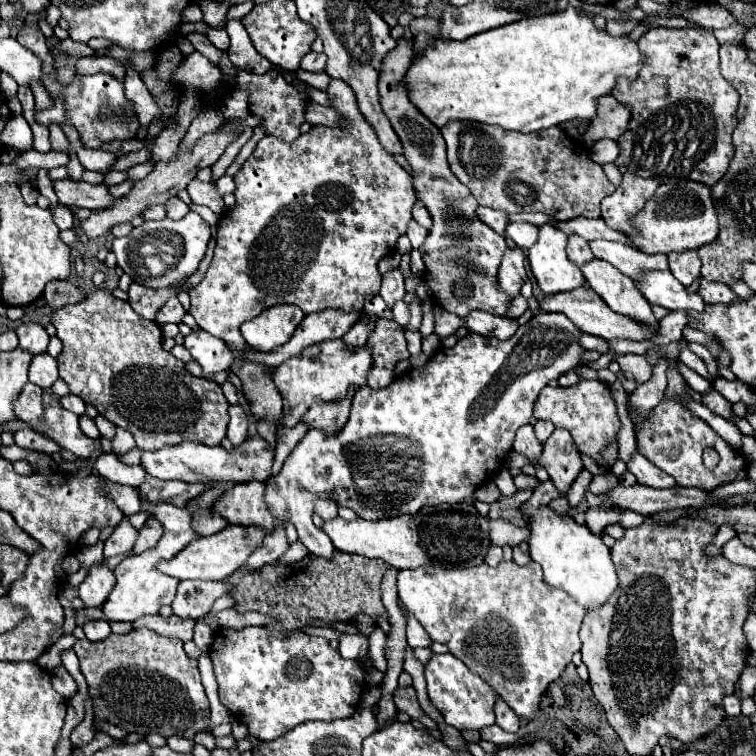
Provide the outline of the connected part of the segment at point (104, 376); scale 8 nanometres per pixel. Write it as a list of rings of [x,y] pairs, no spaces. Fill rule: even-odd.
[[[95,290],[77,304],[63,306],[53,312],[51,322],[57,328],[57,336],[63,342],[63,350],[57,356],[59,378],[65,380],[69,392],[83,402],[93,404],[101,416],[115,426],[129,430],[141,450],[159,450],[163,446],[175,446],[185,440],[217,446],[225,438],[229,424],[229,402],[225,400],[221,386],[213,380],[195,378],[185,370],[171,352],[163,350],[163,332],[153,320],[145,320],[133,312],[129,302],[115,298],[109,290]]]

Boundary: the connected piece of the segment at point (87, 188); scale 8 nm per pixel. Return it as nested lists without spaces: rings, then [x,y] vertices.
[[[71,178],[65,180],[53,180],[53,190],[63,206],[77,206],[77,208],[89,208],[89,210],[103,210],[117,200],[109,194],[107,186],[103,184],[87,184],[77,182]]]

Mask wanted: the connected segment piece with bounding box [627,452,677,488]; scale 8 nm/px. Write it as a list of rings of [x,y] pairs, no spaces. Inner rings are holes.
[[[639,452],[631,458],[631,462],[627,464],[627,470],[637,476],[639,484],[645,484],[645,486],[651,486],[651,488],[675,488],[677,486],[677,482],[669,474],[659,470],[655,464],[651,464]]]

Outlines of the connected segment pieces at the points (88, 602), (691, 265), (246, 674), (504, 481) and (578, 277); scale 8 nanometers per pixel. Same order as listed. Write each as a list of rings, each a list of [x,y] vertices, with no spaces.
[[[97,562],[91,566],[87,578],[79,584],[79,598],[85,606],[101,606],[113,588],[115,574],[109,570],[105,562]]]
[[[687,250],[681,254],[673,252],[669,254],[669,270],[683,286],[689,286],[695,278],[699,278],[701,260],[695,250]]]
[[[249,626],[241,630],[217,630],[209,650],[215,678],[219,684],[219,698],[231,716],[249,728],[249,734],[259,740],[273,740],[307,720],[335,720],[349,718],[359,706],[363,694],[363,668],[357,660],[345,660],[335,652],[325,638],[309,634],[291,634],[289,638],[273,638],[265,628]]]
[[[503,468],[503,470],[497,474],[495,484],[497,484],[497,488],[501,490],[501,494],[505,494],[505,496],[513,496],[513,494],[517,492],[517,488],[515,488],[515,484],[513,484],[513,478],[511,478],[511,474],[509,474],[507,468]]]
[[[551,224],[539,228],[539,240],[527,250],[533,276],[545,296],[585,286],[585,278],[565,252],[567,234]]]

